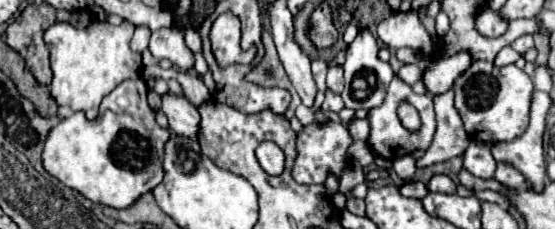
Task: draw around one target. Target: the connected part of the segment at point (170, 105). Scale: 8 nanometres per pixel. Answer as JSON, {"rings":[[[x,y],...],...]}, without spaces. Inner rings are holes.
{"rings":[[[172,92],[164,94],[160,110],[168,116],[170,128],[178,136],[188,136],[188,138],[196,140],[196,130],[198,130],[198,124],[200,124],[200,116],[196,114],[196,106],[190,104],[186,96],[172,94]]]}

